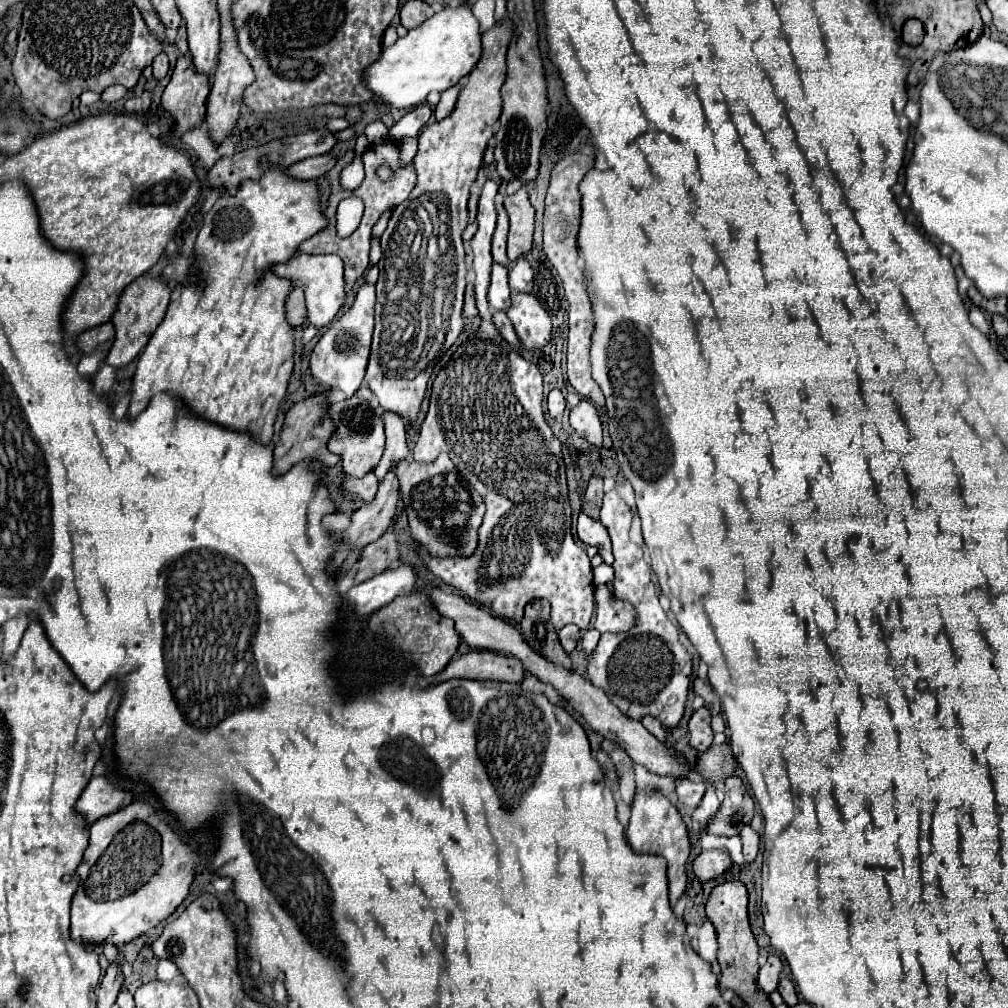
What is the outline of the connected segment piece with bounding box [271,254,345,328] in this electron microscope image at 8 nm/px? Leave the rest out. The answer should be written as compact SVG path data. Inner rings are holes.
M293 254L283 264L271 266L271 270L279 276L289 280L293 286L301 286L305 290L305 306L307 306L307 322L315 328L323 328L329 324L339 312L345 302L345 282L343 282L343 262L335 254Z

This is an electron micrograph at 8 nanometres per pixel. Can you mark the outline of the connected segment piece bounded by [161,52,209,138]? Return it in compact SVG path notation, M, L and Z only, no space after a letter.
M187 52L179 56L171 82L161 96L163 110L175 116L175 138L181 138L187 130L201 126L205 118L207 94L207 76L195 74L191 66L191 54Z

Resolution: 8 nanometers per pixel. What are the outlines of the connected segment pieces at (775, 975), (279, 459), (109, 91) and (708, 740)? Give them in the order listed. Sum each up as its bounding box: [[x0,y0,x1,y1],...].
[[757,956,781,994],[273,396,339,476],[101,86,127,102],[689,708,713,752]]

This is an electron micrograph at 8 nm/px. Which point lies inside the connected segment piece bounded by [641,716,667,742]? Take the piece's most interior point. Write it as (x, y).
(652, 724)

